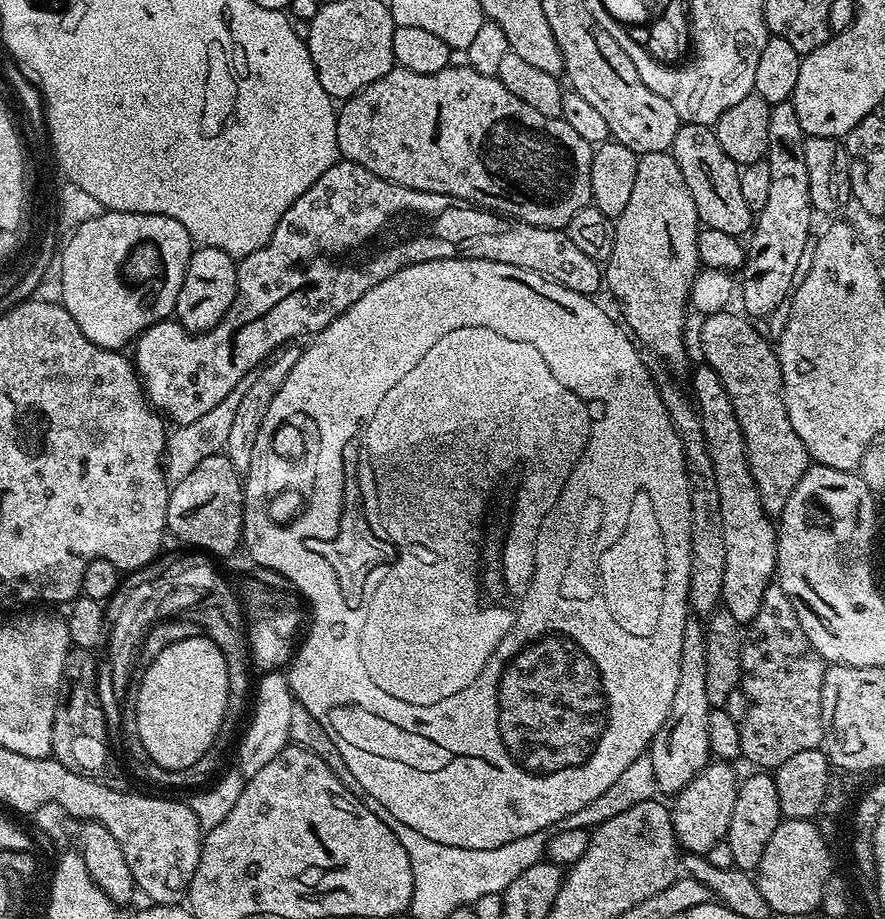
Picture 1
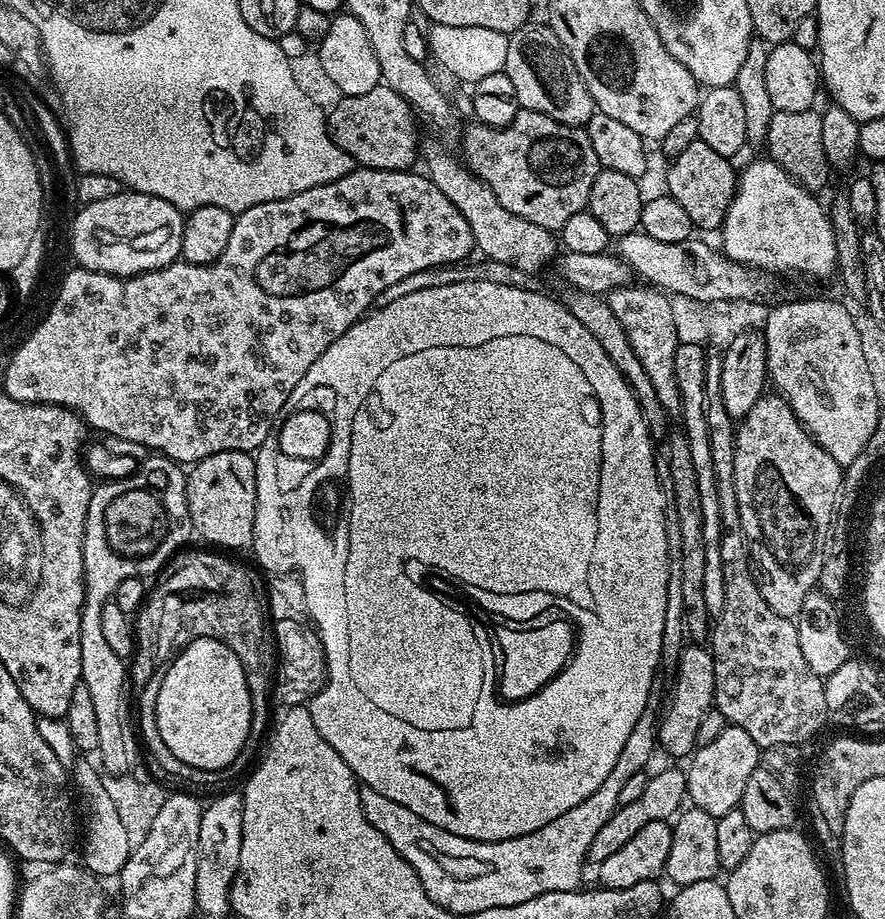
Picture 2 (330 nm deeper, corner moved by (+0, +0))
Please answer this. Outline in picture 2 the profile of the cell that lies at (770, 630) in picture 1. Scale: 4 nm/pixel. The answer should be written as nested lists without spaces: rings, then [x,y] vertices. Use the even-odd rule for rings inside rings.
[[[709,355],[708,365],[706,366],[706,434],[710,434],[710,458],[714,461],[714,482],[718,486],[718,518],[722,526],[722,578],[726,582],[726,606],[722,610],[722,614],[715,617],[714,623],[710,628],[710,651],[714,658],[714,690],[716,691],[714,706],[723,714],[725,721],[731,727],[746,730],[746,734],[750,734],[750,738],[754,738],[754,742],[761,750],[773,748],[774,746],[786,746],[787,744],[804,746],[804,743],[811,736],[816,736],[823,730],[824,723],[830,719],[830,713],[826,706],[825,677],[814,674],[814,670],[810,670],[810,665],[806,662],[806,657],[802,655],[802,645],[798,642],[798,630],[796,629],[795,619],[783,616],[782,614],[774,614],[774,610],[770,610],[770,606],[766,606],[766,598],[762,598],[762,590],[758,590],[754,564],[750,559],[750,541],[742,530],[742,514],[738,514],[738,490],[734,490],[736,424],[730,414],[726,412],[726,405],[722,398],[722,366],[720,365],[720,361],[721,357],[719,355]]]

